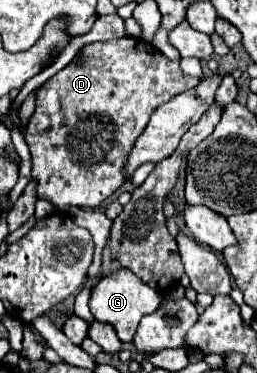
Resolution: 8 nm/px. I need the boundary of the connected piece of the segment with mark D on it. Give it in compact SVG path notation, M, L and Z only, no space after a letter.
M134 37L90 43L80 49L80 63L70 61L36 93L36 111L26 129L26 141L32 153L32 177L38 181L38 197L52 201L58 209L98 207L124 183L124 163L134 141L144 133L156 107L174 95L198 85L198 79L186 77L176 61L168 61L150 43Z

